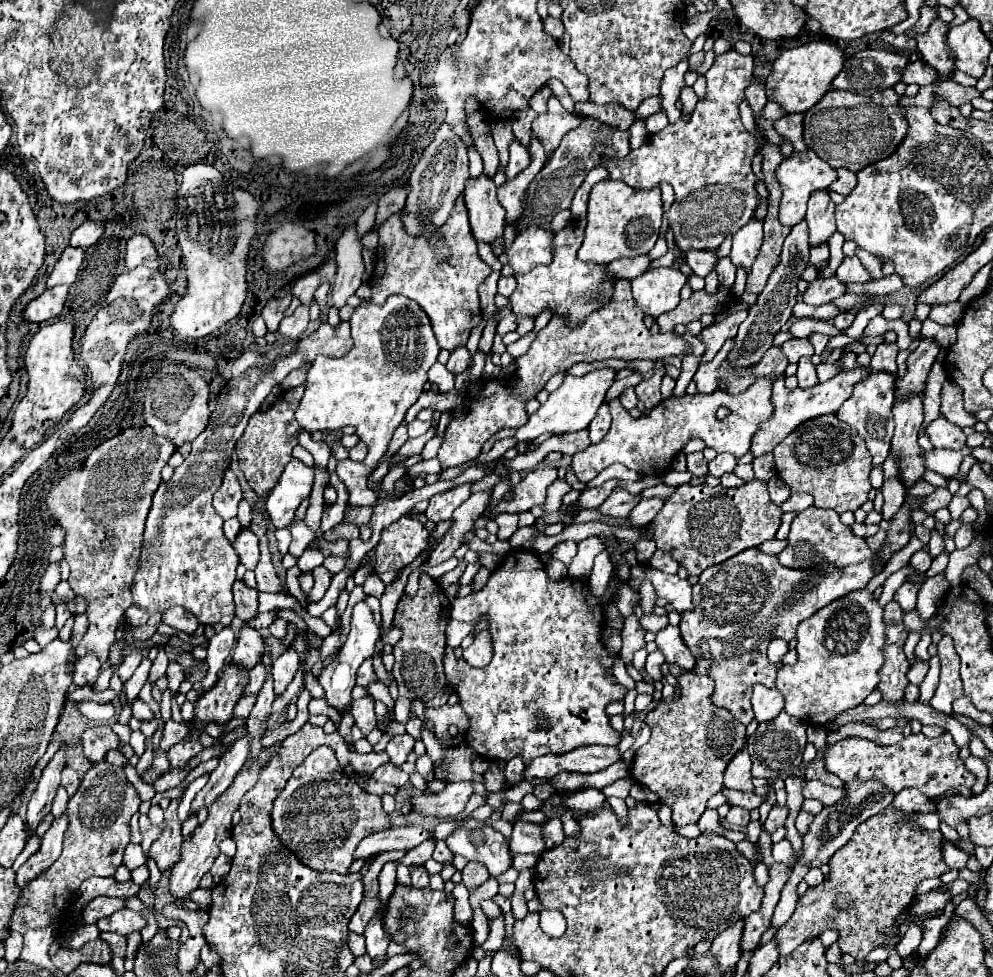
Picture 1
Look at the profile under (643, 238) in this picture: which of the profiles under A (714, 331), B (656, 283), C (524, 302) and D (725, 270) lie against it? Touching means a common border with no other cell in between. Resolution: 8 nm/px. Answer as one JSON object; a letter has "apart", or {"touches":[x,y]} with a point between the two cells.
{"A":"apart","B":"apart","C":{"touches":[580,246]},"D":"apart"}

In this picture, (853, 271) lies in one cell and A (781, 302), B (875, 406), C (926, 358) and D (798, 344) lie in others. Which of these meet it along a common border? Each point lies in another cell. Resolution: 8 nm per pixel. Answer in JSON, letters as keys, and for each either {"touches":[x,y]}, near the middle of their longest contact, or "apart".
{"A":"apart","B":"apart","C":"apart","D":"apart"}

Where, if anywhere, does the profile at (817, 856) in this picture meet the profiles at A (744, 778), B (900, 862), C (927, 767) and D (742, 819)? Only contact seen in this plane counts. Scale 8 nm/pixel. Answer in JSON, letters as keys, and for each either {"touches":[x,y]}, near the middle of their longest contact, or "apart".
{"A":"apart","B":{"touches":[851,835]},"C":{"touches":[872,780]},"D":"apart"}

